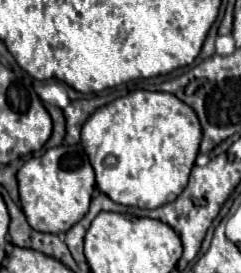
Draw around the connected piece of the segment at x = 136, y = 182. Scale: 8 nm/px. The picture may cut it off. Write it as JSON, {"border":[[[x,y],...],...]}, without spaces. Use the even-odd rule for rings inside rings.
{"border":[[[135,90],[105,104],[87,118],[81,130],[81,146],[97,174],[97,188],[113,202],[135,208],[159,208],[175,200],[185,190],[189,172],[199,152],[199,142],[201,126],[197,114],[173,94],[149,90]]]}

